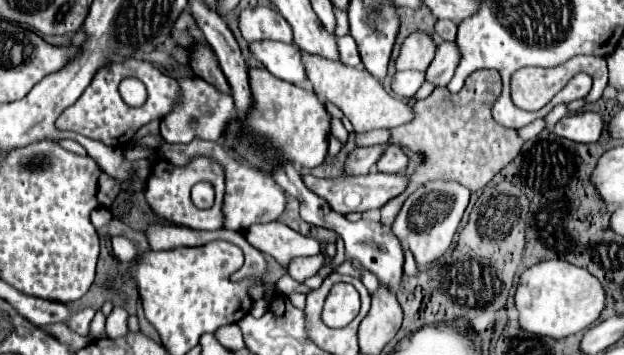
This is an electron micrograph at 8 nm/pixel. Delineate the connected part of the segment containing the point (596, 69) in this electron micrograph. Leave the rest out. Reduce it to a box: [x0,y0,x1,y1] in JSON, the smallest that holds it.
[575,56,607,102]

